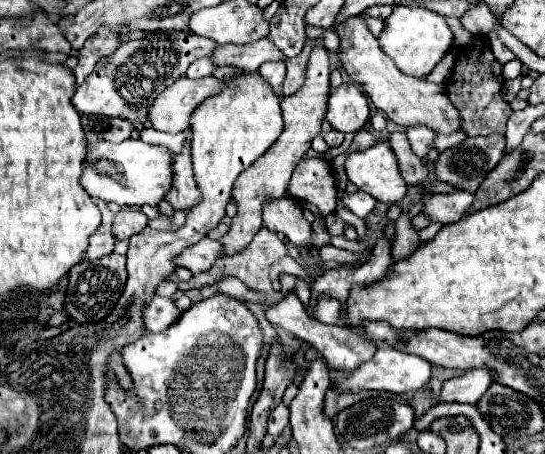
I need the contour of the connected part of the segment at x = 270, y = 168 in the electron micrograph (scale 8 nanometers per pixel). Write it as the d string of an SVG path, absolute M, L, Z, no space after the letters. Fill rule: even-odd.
M323 37L313 39L313 43L315 43L315 47L309 55L305 83L301 85L301 89L297 93L281 99L283 101L281 111L283 111L283 123L285 123L283 133L279 135L277 143L271 147L271 151L267 151L267 155L263 155L263 159L259 159L259 163L253 163L247 171L243 171L243 175L239 175L239 183L235 185L237 215L233 217L229 233L219 239L227 247L227 251L225 251L227 255L241 251L247 243L251 243L253 235L263 227L263 207L269 201L277 201L287 195L287 185L289 185L293 169L305 157L305 153L311 149L313 137L317 137L321 133L327 97L331 91L331 83L329 83L331 69L329 69L329 51L323 45Z

